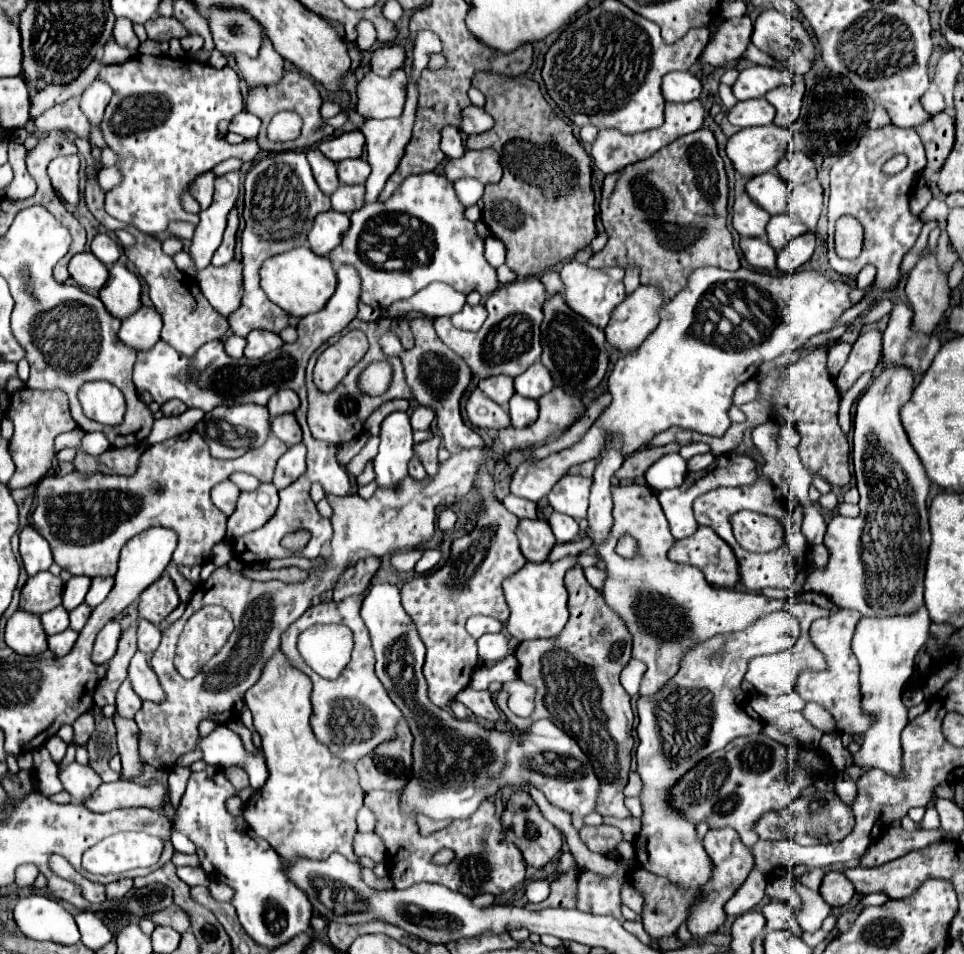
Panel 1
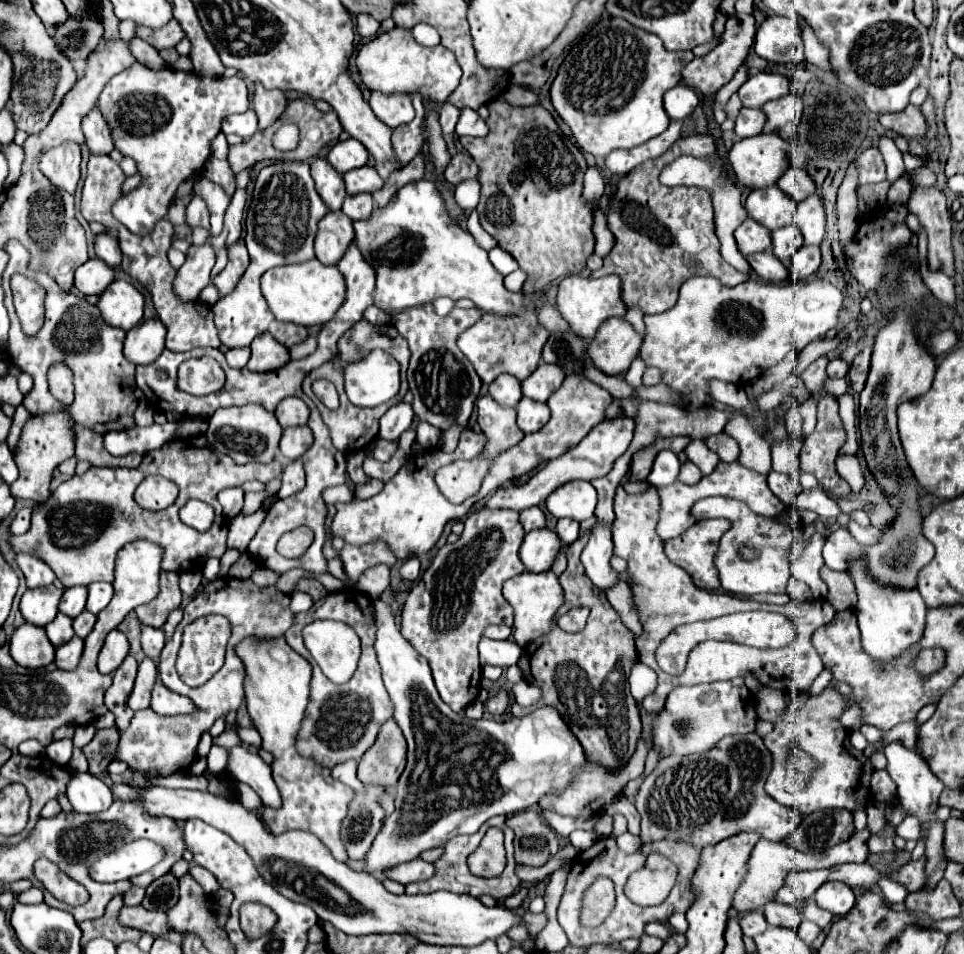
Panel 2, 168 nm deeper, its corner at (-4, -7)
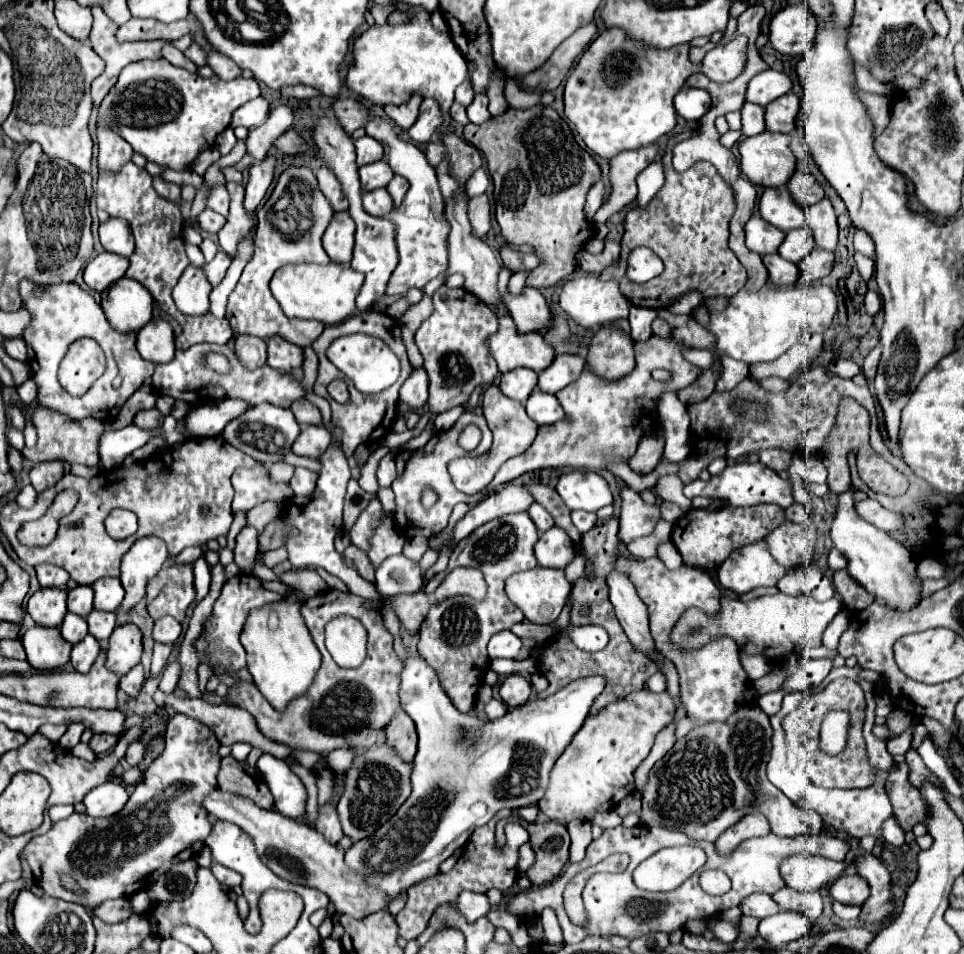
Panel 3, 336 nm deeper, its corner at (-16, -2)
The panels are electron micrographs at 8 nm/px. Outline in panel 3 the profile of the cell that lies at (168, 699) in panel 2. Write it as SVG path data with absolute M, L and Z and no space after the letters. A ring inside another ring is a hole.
M160 690L154 692L154 702L156 702L160 708L172 706L176 712L186 714L186 716L192 716L192 718L204 722L208 728L212 728L212 732L216 734L216 738L218 738L220 744L224 744L224 746L232 746L234 742L246 742L246 744L250 744L252 748L260 748L260 750L266 752L266 754L272 754L272 756L276 756L276 758L284 758L284 760L292 754L292 750L290 750L288 746L278 744L278 742L272 742L270 738L266 738L266 736L258 730L258 726L256 726L252 714L248 714L248 712L242 710L242 708L236 708L236 706L210 706L210 704L204 702L202 698L190 698L190 696L186 696L186 694L168 694L168 696L166 696L166 694L160 692Z

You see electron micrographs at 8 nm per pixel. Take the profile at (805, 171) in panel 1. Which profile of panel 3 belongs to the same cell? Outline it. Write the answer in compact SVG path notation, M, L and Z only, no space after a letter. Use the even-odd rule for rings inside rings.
M796 172L790 182L788 182L788 192L792 194L792 198L802 206L802 208L810 208L812 204L820 202L824 198L824 190L822 186L808 174L800 174Z

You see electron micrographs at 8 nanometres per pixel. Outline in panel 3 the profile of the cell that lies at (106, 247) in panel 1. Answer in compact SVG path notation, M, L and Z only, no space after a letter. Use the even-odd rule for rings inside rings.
M110 218L108 222L100 224L100 242L104 250L112 254L130 256L134 252L134 238L130 226L122 218Z

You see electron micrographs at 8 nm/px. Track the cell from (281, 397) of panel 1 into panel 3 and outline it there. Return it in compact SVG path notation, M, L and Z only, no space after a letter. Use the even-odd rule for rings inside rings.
M300 398L300 400L294 400L290 410L294 412L296 420L302 424L302 426L308 426L308 424L322 424L322 414L320 410L310 404L306 398Z

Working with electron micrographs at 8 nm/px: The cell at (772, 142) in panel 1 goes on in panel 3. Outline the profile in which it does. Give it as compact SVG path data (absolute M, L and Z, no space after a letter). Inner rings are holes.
M774 132L744 138L738 146L742 174L758 186L784 186L796 172L796 156L790 142L790 134Z

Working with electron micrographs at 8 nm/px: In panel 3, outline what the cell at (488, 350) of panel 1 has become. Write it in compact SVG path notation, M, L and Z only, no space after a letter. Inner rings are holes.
M510 316L500 318L500 330L488 338L488 348L500 372L510 372L518 366L542 372L554 360L554 348L544 342L542 334L520 334Z

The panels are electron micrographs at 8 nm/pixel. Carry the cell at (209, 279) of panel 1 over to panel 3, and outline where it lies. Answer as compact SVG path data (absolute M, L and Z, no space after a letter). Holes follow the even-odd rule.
M228 182L226 188L230 192L230 214L226 218L224 228L218 232L218 238L220 238L220 248L226 254L234 256L238 242L250 232L254 220L250 218L250 214L242 206L244 188L240 184L236 184L236 182Z

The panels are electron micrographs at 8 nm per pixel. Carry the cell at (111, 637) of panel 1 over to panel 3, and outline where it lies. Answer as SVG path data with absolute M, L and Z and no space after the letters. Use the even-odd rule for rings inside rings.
M134 624L116 626L108 638L106 648L106 668L114 670L118 676L132 670L142 656L142 632Z

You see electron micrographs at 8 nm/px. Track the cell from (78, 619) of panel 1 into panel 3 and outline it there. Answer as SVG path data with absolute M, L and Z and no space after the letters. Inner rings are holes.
M92 610L92 614L86 618L90 626L90 634L98 640L108 640L114 626L116 626L116 614L114 612L100 612Z

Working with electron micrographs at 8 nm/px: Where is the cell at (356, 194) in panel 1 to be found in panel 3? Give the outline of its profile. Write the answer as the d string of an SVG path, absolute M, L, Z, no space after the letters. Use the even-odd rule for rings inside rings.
M380 188L380 190L372 190L372 192L364 192L362 196L364 200L364 210L372 216L386 216L392 212L394 208L394 202L392 202L392 196L388 194L386 188Z

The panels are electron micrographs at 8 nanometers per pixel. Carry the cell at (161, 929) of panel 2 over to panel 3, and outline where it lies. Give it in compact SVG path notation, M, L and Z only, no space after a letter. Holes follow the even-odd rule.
M120 898L120 900L108 900L108 902L102 902L100 906L96 906L94 910L94 916L98 916L100 920L104 922L122 922L126 920L128 916L132 916L132 908L128 904L128 900Z

